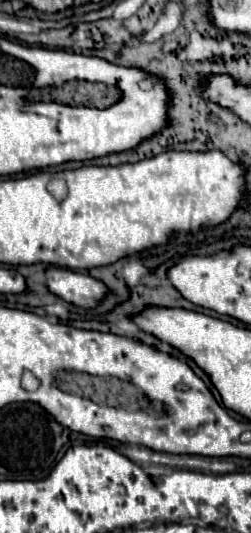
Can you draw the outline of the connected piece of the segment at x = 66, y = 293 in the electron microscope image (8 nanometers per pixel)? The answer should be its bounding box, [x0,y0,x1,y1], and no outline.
[46,268,105,308]

